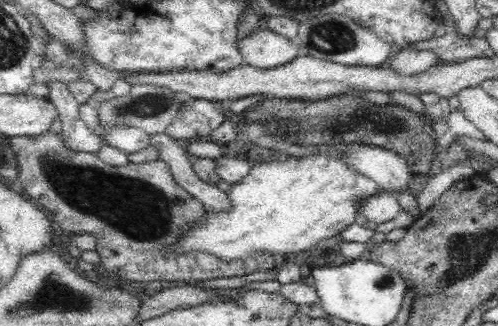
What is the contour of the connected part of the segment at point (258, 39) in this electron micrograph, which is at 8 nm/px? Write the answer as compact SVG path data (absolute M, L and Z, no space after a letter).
M256 29L246 39L238 41L243 64L258 70L273 70L285 66L303 53L296 40L288 40L270 29Z

